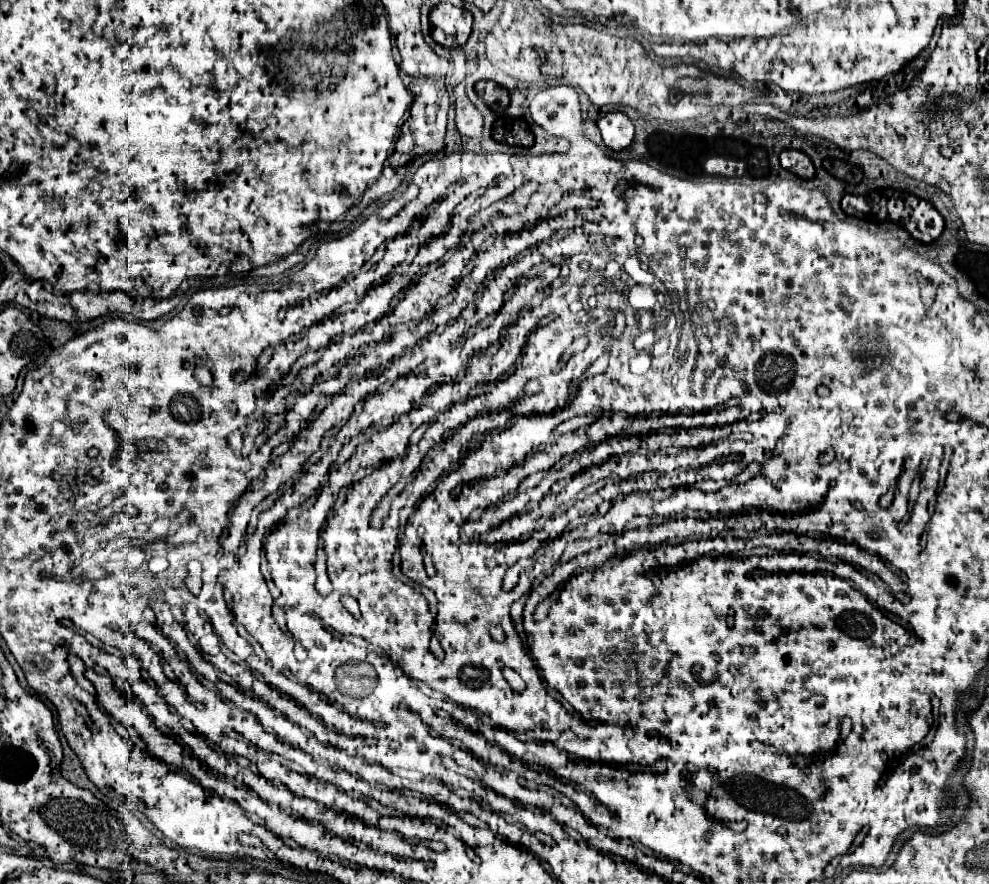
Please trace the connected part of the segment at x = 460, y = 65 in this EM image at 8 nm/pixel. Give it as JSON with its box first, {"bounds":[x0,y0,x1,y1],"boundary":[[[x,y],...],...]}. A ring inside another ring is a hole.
{"bounds":[450,48,468,94],"boundary":[[[461,48],[455,49],[455,55],[453,56],[453,73],[450,78],[452,86],[455,86],[455,80],[465,80],[465,94],[466,93],[466,73],[468,61]]]}

